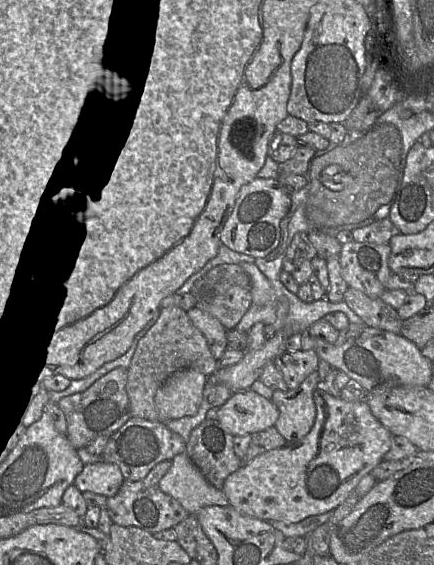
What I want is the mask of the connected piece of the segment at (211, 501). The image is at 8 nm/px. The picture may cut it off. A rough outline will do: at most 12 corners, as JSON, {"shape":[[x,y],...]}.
{"shape":[[186,452],[159,482],[189,514],[230,505]]}

